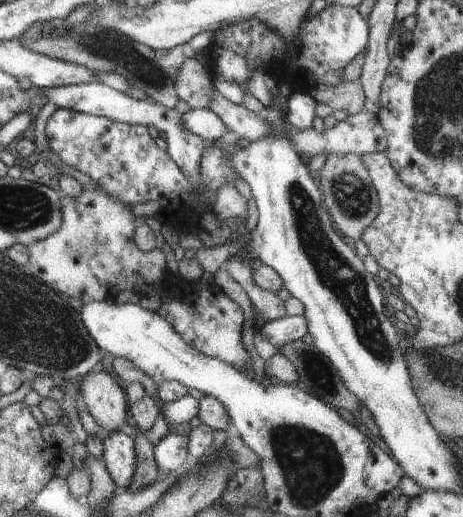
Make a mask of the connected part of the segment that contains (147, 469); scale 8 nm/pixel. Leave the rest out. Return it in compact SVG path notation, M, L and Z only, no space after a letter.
M137 429L134 441L135 469L131 475L131 483L127 485L127 490L137 491L141 487L147 487L157 481L157 468L154 459L152 445L144 430Z

